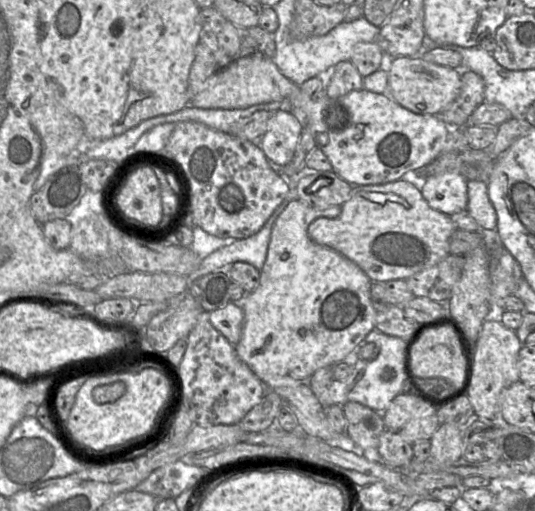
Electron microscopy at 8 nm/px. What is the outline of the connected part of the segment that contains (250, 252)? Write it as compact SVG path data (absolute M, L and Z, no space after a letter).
M301 170L290 176L289 191L286 197L256 234L243 239L234 239L230 244L212 252L201 261L199 267L187 277L188 280L196 280L208 273L225 270L229 265L235 262L249 263L261 271L266 261L273 225L289 202L298 199L297 185L301 177L307 171L308 170Z

